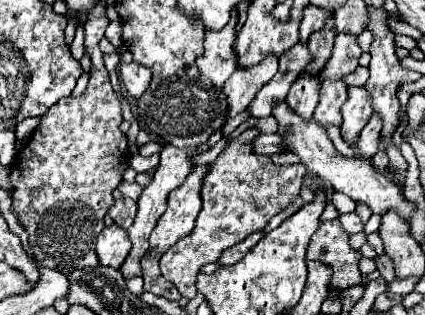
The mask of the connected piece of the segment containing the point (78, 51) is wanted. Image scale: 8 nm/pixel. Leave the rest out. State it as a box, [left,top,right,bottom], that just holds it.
[70,21,85,61]

